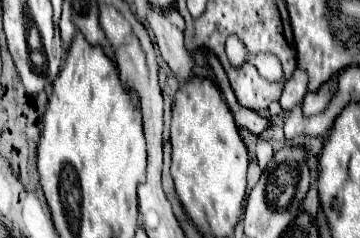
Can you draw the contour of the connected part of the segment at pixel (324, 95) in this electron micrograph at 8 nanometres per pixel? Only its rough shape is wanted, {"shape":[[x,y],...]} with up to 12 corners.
{"shape":[[333,76],[317,92],[309,92],[303,100],[307,118],[327,110],[339,76]]}

